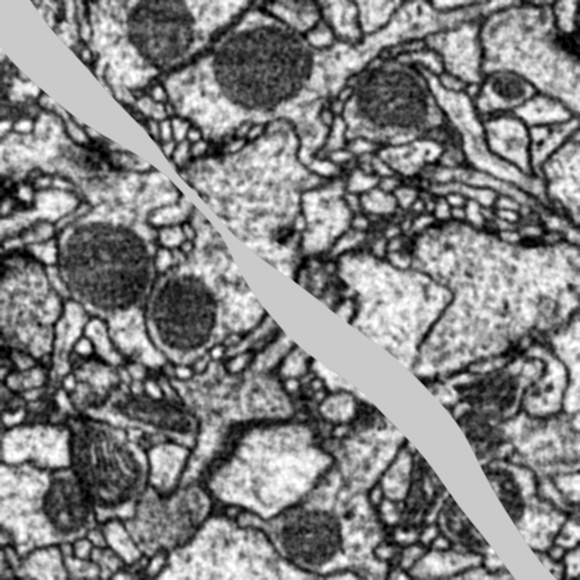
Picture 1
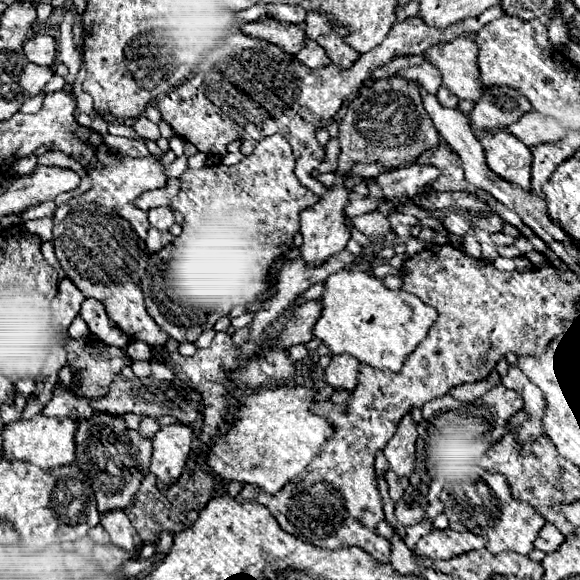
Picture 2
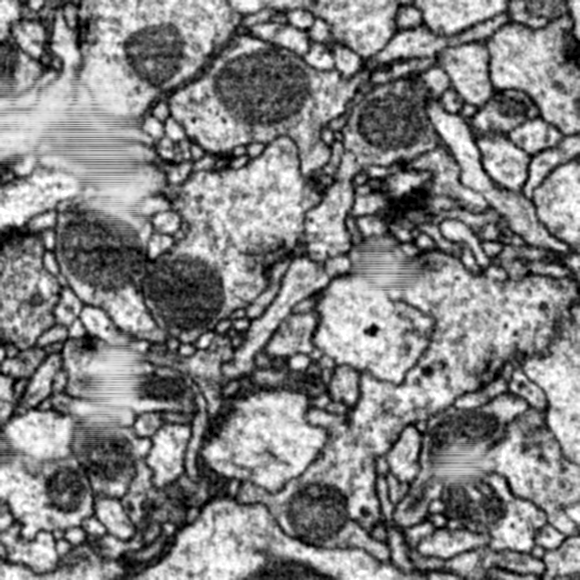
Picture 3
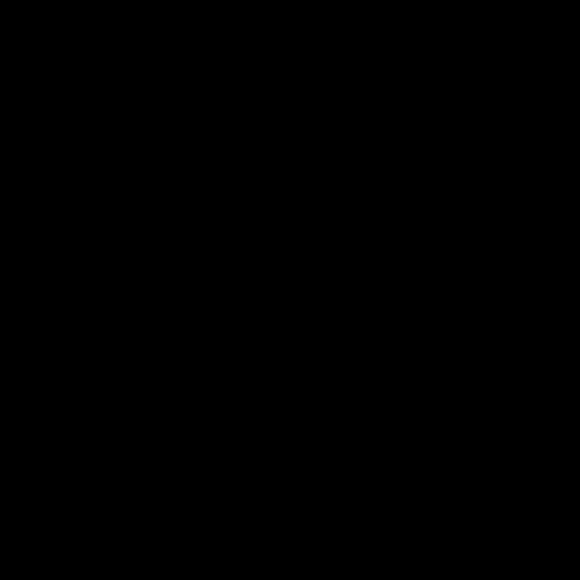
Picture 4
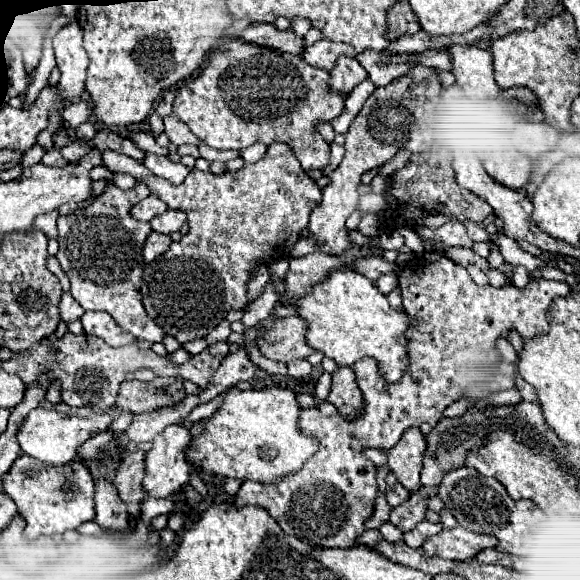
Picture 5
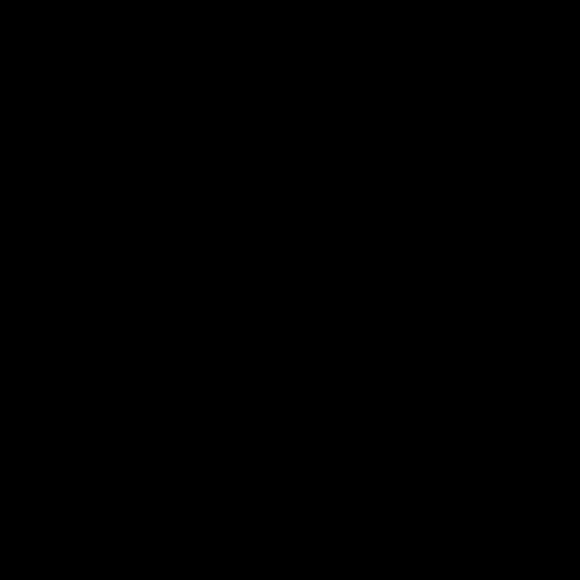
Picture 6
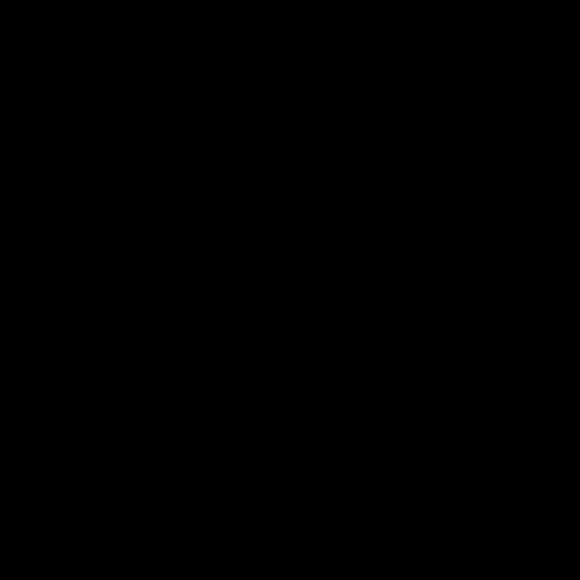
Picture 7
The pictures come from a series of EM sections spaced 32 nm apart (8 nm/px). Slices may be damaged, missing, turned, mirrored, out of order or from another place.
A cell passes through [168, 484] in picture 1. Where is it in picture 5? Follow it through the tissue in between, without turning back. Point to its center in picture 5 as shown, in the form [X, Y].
[166, 472]

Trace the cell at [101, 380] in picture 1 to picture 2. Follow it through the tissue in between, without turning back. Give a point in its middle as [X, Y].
[97, 364]

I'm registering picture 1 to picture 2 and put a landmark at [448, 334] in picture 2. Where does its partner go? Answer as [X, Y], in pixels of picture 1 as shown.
[463, 312]

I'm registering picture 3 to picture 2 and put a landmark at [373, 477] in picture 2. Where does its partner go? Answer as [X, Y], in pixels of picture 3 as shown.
[373, 481]

